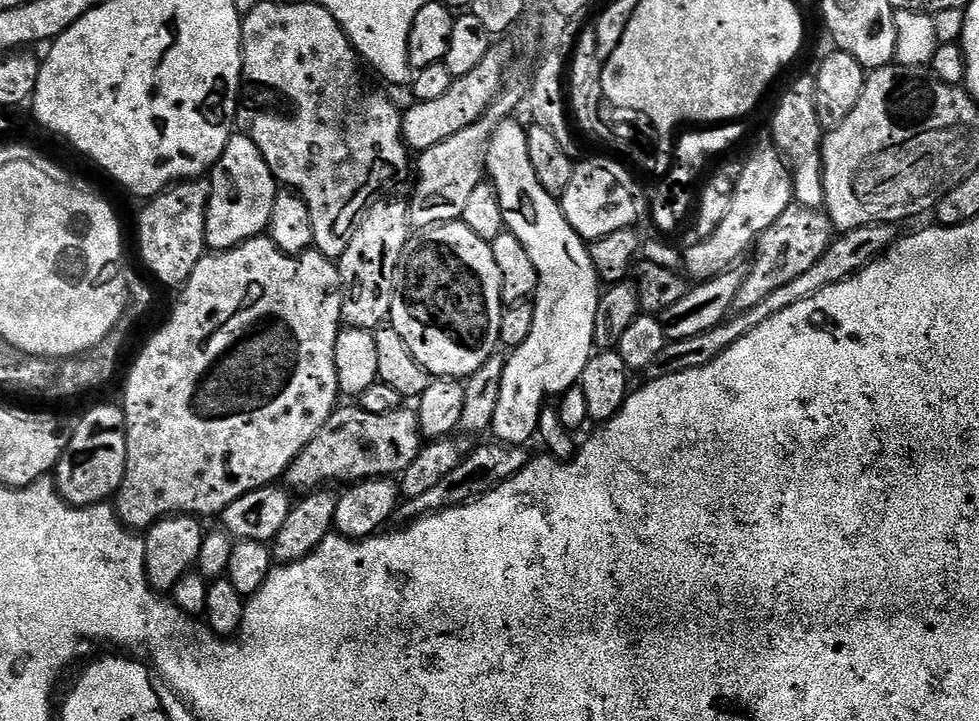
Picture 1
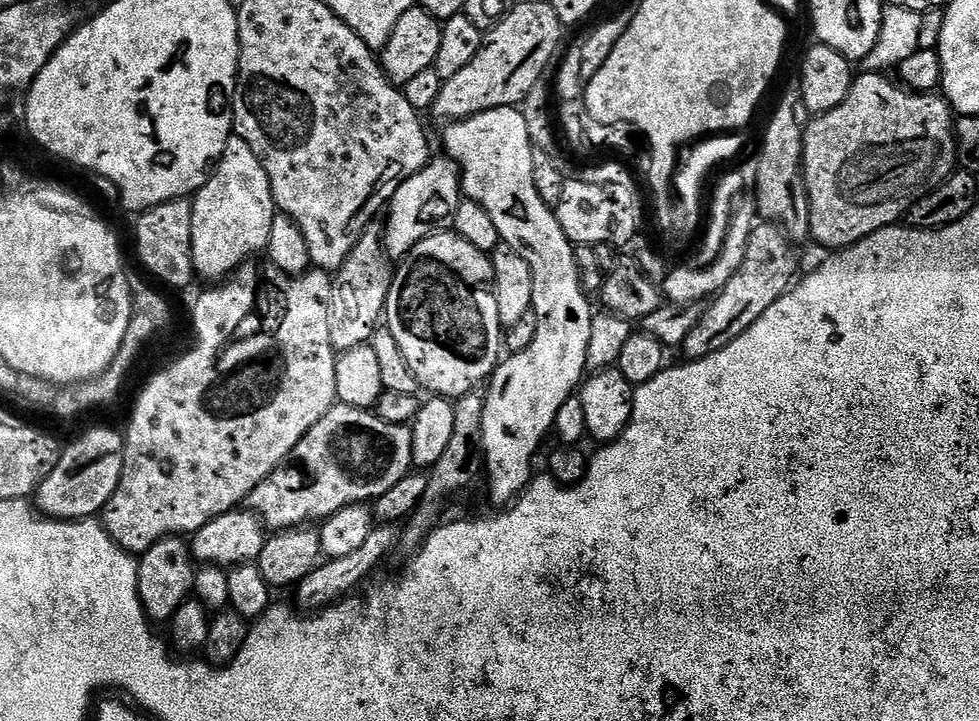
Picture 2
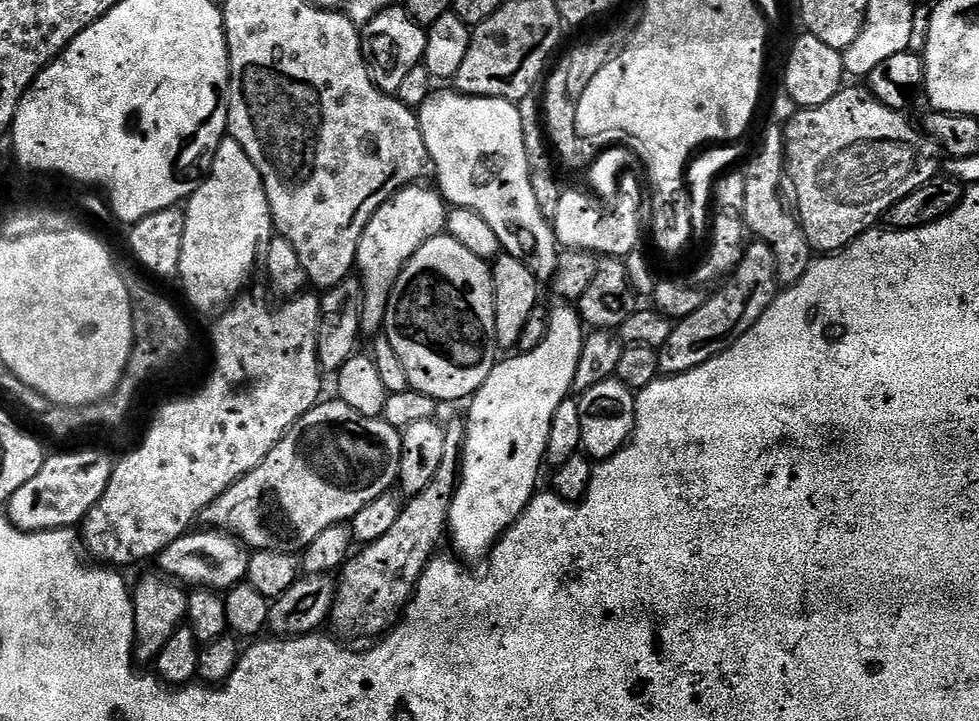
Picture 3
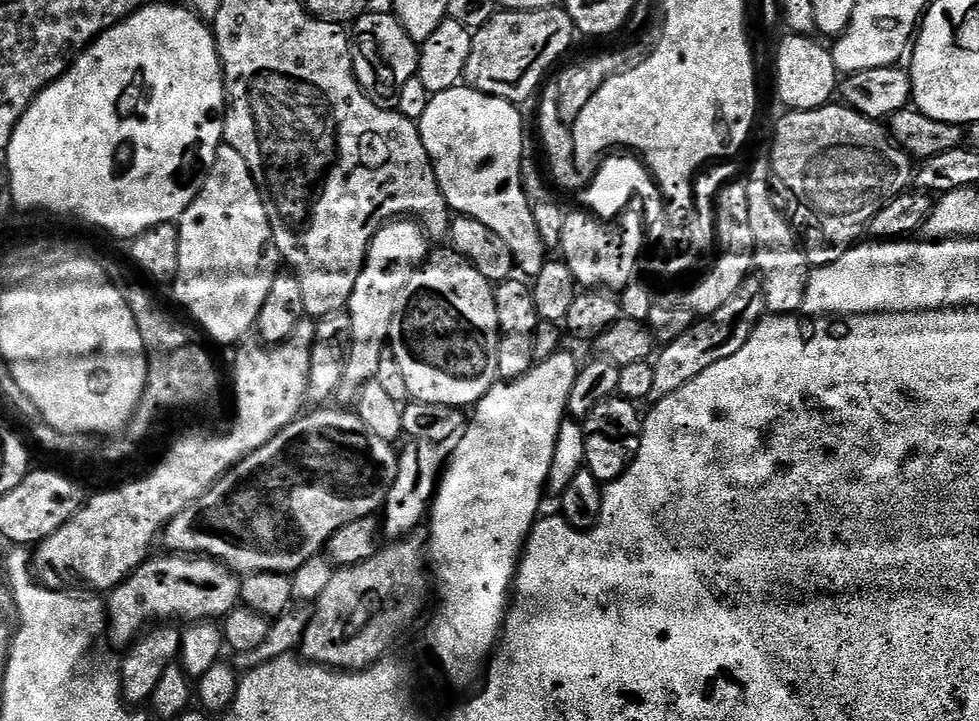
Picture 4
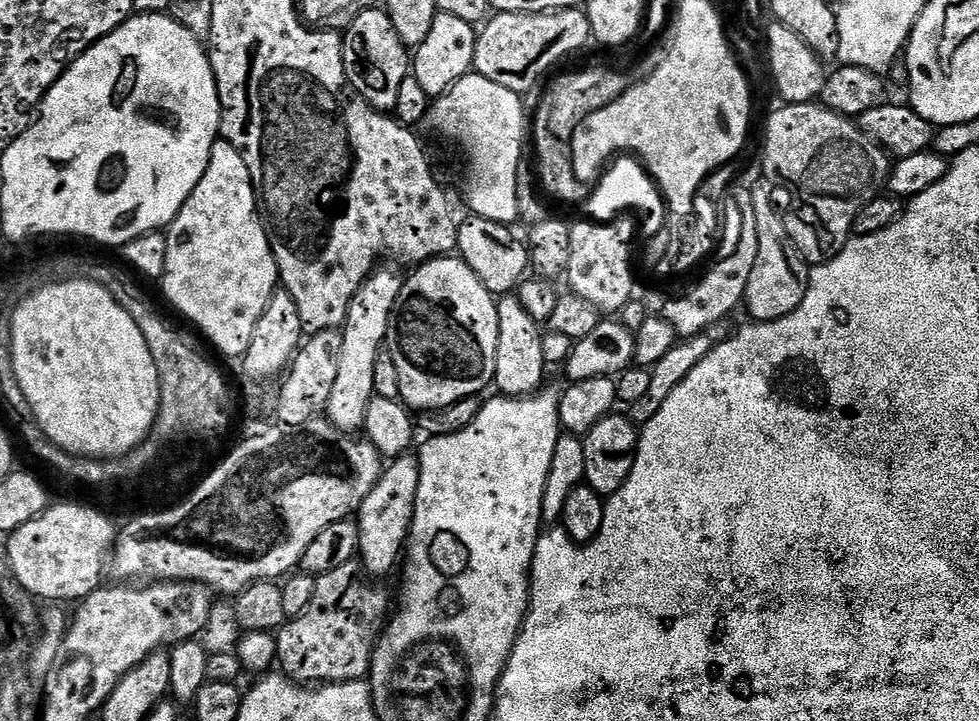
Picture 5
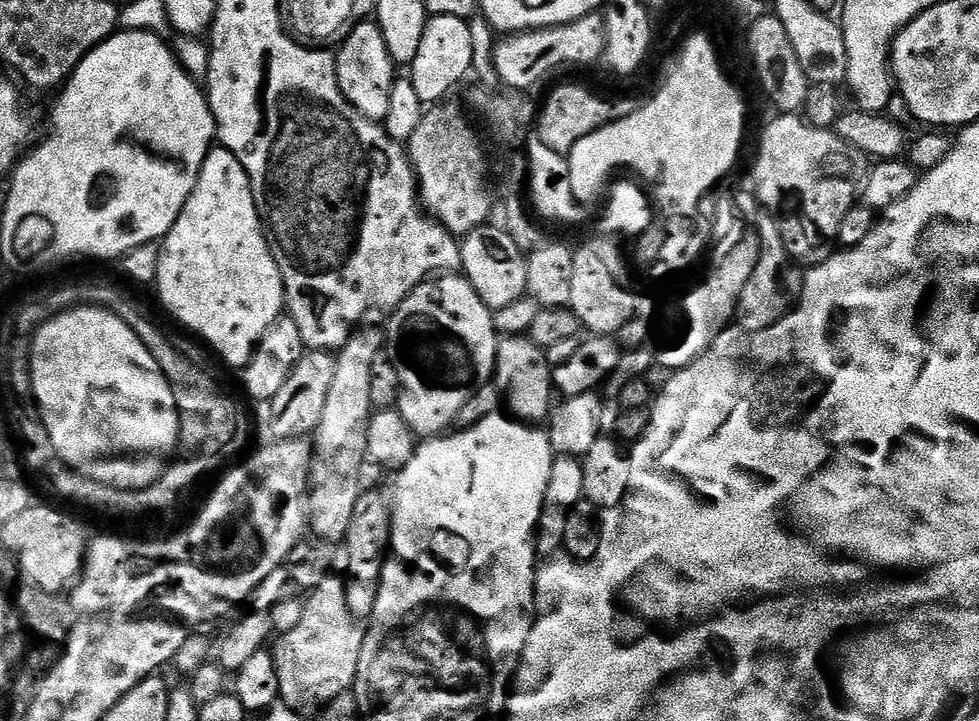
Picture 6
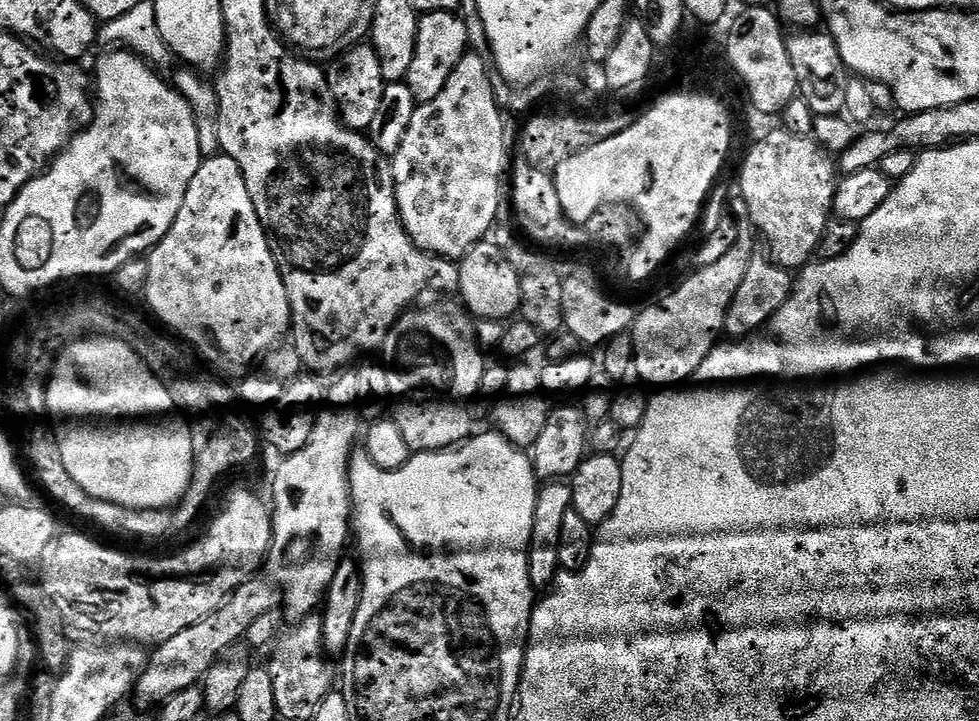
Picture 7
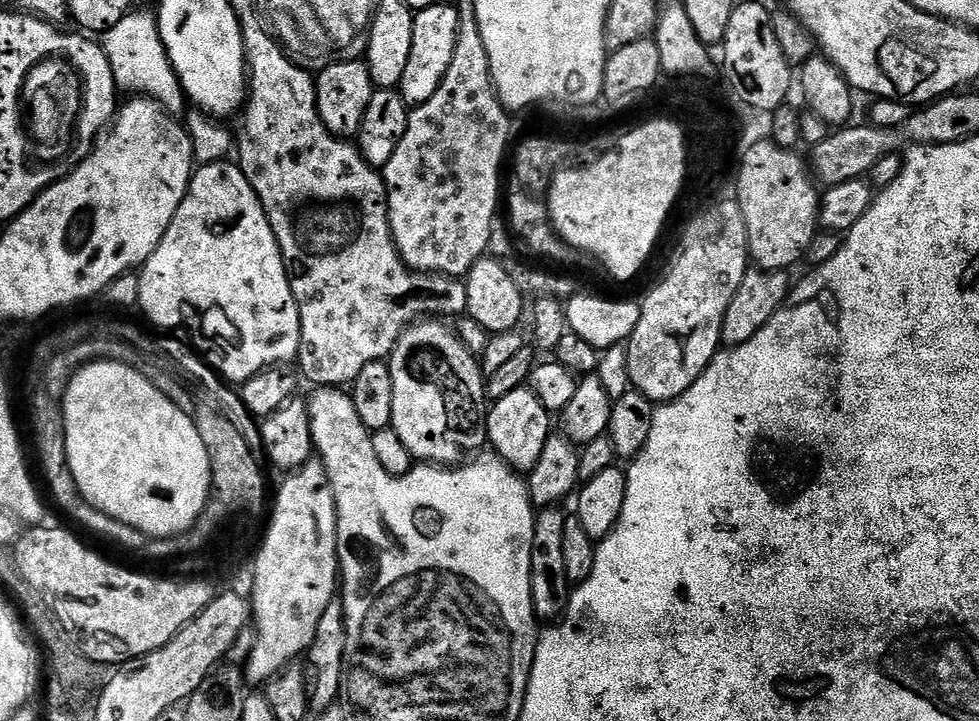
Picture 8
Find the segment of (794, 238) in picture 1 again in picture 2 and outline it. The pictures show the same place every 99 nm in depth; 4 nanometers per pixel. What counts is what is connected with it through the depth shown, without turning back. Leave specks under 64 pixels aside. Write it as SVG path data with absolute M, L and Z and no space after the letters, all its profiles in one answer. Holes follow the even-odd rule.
M771 222L757 223L756 229L750 234L746 258L742 261L738 274L734 274L734 278L726 282L724 289L716 293L707 305L709 308L703 309L698 326L694 326L690 334L686 334L682 345L685 361L701 360L730 346L730 342L746 334L746 330L750 330L750 326L754 326L754 322L758 322L758 318L762 318L762 314L766 314L766 310L770 310L770 306L774 306L774 302L778 302L778 298L782 298L793 287L797 279L795 247L797 245L792 237L780 225Z

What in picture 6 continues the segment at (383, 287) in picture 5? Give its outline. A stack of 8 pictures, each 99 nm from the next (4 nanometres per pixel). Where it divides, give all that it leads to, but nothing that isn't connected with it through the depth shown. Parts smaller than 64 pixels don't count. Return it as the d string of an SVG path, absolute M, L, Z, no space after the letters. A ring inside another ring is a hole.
M360 326L352 333L352 338L344 343L343 348L339 349L335 353L336 365L334 366L334 382L330 382L330 394L326 394L326 410L322 410L322 422L318 422L316 431L314 433L314 456L318 461L320 460L320 474L315 475L314 483L310 488L310 495L307 497L306 503L308 506L308 522L311 531L316 531L315 535L321 540L327 540L329 542L343 541L346 530L350 526L350 518L354 514L354 506L356 505L356 499L360 497L362 491L362 485L359 484L356 479L360 476L360 467L366 464L366 457L368 455L368 447L366 446L366 434L368 433L368 423L372 421L372 413L374 411L374 401L370 394L370 378L372 377L372 367L376 365L378 357L381 355L382 349L386 344L386 336L383 331L380 332L376 328L364 328Z

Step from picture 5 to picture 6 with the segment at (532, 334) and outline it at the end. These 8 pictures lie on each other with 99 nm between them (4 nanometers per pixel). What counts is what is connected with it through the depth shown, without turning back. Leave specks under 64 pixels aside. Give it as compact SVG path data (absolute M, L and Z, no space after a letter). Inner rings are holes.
M527 335L505 336L497 343L494 383L497 388L503 390L503 407L508 407L507 411L515 419L533 426L547 421L554 404L554 400L551 400L551 396L554 396L552 369L544 356L544 349L528 339Z

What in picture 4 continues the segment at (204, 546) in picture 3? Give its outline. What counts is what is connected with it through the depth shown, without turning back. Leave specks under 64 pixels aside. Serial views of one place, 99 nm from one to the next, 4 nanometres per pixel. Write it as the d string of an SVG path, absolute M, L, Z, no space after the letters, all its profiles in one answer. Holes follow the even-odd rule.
M203 554L163 555L153 555L139 564L118 587L107 593L106 636L114 643L131 644L152 621L223 618L241 603L241 577L225 564Z

